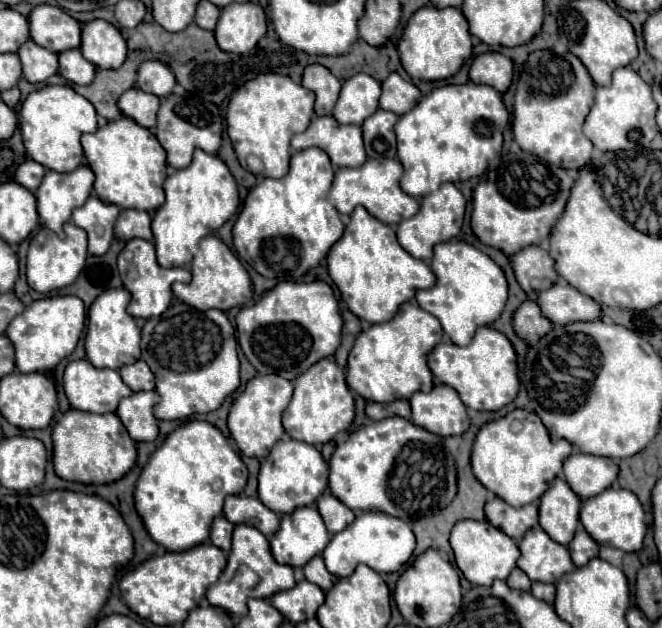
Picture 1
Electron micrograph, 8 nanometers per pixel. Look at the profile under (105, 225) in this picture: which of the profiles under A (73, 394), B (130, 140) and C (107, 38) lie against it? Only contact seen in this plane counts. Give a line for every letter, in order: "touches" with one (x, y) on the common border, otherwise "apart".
A: apart
B: touches (106, 202)
C: apart

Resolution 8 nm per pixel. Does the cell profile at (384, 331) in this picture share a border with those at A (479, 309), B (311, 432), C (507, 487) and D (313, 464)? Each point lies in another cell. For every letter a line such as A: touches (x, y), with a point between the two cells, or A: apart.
A: touches (433, 315)
B: touches (347, 384)
C: apart
D: apart

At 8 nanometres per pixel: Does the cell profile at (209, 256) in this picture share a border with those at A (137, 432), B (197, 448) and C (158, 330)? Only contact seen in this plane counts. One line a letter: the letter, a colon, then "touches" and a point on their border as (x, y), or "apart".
A: apart
B: apart
C: touches (202, 310)

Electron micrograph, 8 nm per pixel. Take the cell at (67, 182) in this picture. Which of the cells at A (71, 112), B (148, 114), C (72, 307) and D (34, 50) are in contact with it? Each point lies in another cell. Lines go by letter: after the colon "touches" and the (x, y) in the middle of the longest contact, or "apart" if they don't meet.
A: touches (65, 172)
B: apart
C: apart
D: apart

